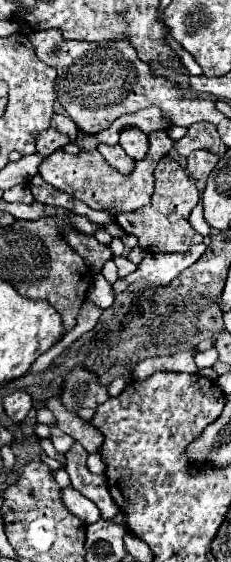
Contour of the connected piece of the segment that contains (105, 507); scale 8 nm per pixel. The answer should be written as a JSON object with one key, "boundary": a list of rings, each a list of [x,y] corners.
{"boundary":[[[75,442],[65,454],[65,460],[67,460],[65,470],[71,478],[71,486],[79,490],[83,496],[87,496],[89,500],[93,500],[105,520],[111,520],[117,514],[117,506],[107,490],[107,482],[101,476],[95,476],[87,470],[85,466],[87,456],[89,456],[87,450],[79,442]]]}

